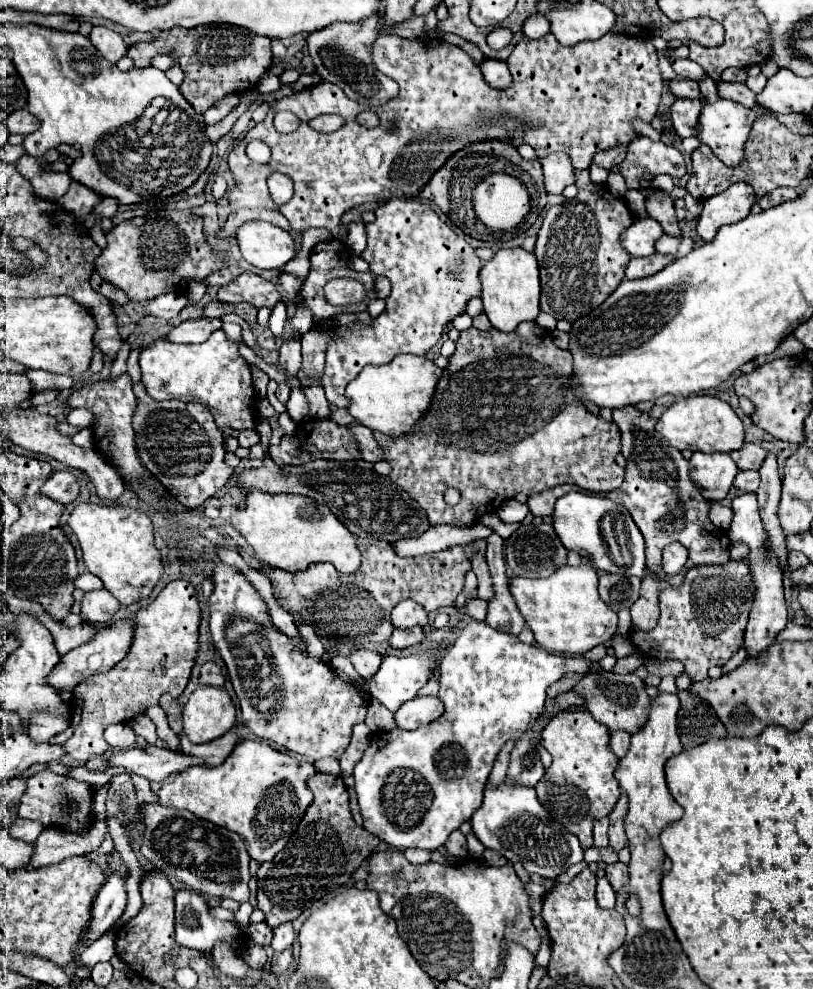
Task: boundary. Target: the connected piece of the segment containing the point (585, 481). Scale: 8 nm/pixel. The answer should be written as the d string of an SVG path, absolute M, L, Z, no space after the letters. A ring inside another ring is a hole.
M535 321L521 323L511 333L503 333L503 331L497 331L493 327L487 329L487 331L479 331L475 327L469 327L469 329L461 331L461 337L457 339L455 345L457 345L457 351L449 357L449 365L443 369L443 375L441 375L441 379L439 379L439 383L435 387L435 393L433 393L431 407L419 419L419 423L415 425L415 431L413 433L405 433L401 437L389 437L389 435L383 435L383 433L375 431L375 439L377 439L379 447L381 447L383 455L385 455L385 461L391 465L391 475L389 475L391 481L397 483L401 489L405 489L409 493L409 497L413 497L427 511L427 519L429 519L431 525L469 527L485 511L487 513L495 513L501 507L503 501L513 499L519 491L523 491L527 495L535 495L535 493L541 493L541 491L545 491L549 487L555 487L555 485L561 485L561 483L571 483L571 485L577 485L577 487L581 487L585 491L591 491L591 493L605 493L605 491L617 489L623 483L623 469L615 463L615 457L617 457L617 453L621 449L619 429L617 429L617 425L607 423L601 417L591 415L573 397L573 391L569 389L569 381L567 381L567 377L571 373L571 363L573 363L571 353L567 349L559 349L557 345L553 345L553 339L551 339L549 331L541 329ZM447 487L455 487L461 493L461 501L455 507L443 505L443 493L445 493Z

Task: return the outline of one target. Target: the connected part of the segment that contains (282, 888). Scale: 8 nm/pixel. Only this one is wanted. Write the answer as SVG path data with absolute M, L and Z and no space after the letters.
M317 773L309 779L309 789L315 801L303 815L297 831L273 861L265 861L257 871L257 907L265 913L265 923L271 929L295 921L313 901L343 887L379 845L373 833L355 825L349 811L349 793L341 777Z

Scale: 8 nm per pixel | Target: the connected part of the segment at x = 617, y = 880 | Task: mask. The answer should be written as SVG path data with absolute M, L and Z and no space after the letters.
M617 861L613 865L607 865L605 867L605 873L607 873L607 879L609 883L613 885L613 889L619 893L619 889L623 889L623 885L629 881L629 869L625 863Z

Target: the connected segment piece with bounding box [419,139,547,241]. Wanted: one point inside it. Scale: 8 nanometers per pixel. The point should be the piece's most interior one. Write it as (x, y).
(450, 188)

